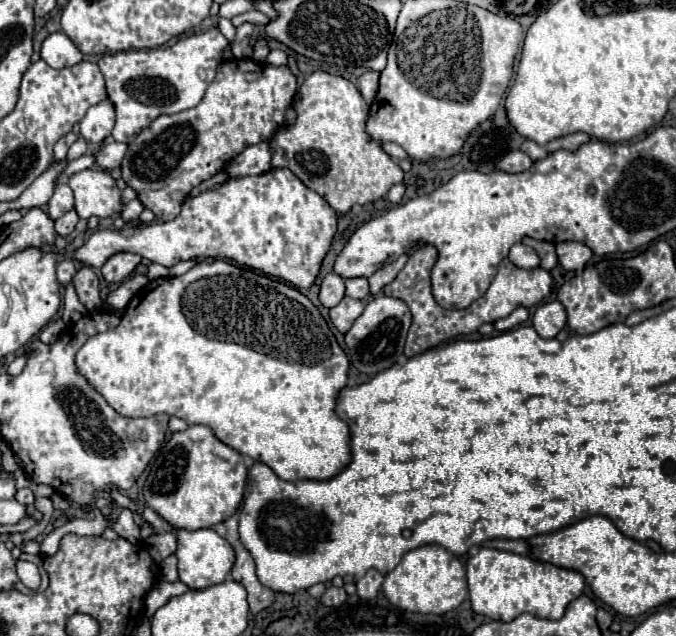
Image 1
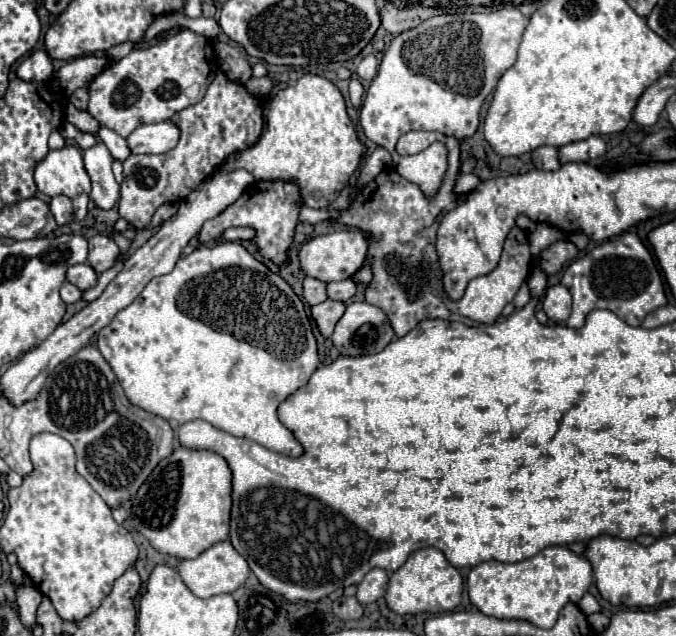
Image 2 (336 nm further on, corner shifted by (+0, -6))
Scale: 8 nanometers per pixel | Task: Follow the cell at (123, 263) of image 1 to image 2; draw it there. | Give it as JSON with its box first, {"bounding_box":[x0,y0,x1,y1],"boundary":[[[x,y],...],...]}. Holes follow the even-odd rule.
{"bounding_box":[87,235,119,273],"boundary":[[[95,235],[89,239],[89,257],[87,263],[97,271],[103,273],[107,271],[119,257],[119,247],[115,245],[113,239],[105,235]]]}

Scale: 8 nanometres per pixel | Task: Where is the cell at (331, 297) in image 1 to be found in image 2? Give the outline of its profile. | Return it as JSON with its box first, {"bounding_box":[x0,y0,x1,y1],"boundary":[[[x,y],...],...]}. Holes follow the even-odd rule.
{"bounding_box":[303,277,327,305],"boundary":[[[305,277],[303,279],[303,297],[309,305],[317,305],[323,303],[327,299],[327,291],[325,291],[325,283],[313,277]]]}

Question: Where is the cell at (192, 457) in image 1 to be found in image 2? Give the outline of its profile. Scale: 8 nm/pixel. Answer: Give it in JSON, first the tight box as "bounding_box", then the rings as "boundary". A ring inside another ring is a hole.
{"bounding_box":[131,449,231,559],"boundary":[[[175,449],[141,485],[137,501],[139,507],[131,507],[131,525],[163,555],[195,559],[211,545],[229,539],[231,469],[213,451]]]}

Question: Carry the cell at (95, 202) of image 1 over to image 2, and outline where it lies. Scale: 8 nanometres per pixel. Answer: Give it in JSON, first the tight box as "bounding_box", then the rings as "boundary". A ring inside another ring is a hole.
{"bounding_box":[33,145,91,199],"boundary":[[[75,145],[49,151],[47,157],[35,165],[33,179],[37,191],[47,197],[67,195],[73,199],[79,193],[91,191],[91,181],[83,165],[83,151]]]}

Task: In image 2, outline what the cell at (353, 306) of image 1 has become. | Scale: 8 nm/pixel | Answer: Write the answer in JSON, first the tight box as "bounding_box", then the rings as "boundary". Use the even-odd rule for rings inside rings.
{"bounding_box":[311,299,345,337],"boundary":[[[327,299],[327,301],[311,307],[311,317],[315,319],[323,337],[329,337],[333,333],[343,311],[345,311],[345,305],[341,301],[333,301],[333,299]]]}

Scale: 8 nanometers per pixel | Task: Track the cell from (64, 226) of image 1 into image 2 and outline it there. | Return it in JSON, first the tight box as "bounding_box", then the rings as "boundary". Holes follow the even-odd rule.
{"bounding_box":[73,195,89,221],"boundary":[[[77,195],[73,199],[73,211],[75,211],[75,219],[81,221],[87,213],[87,203],[89,203],[89,195]]]}

